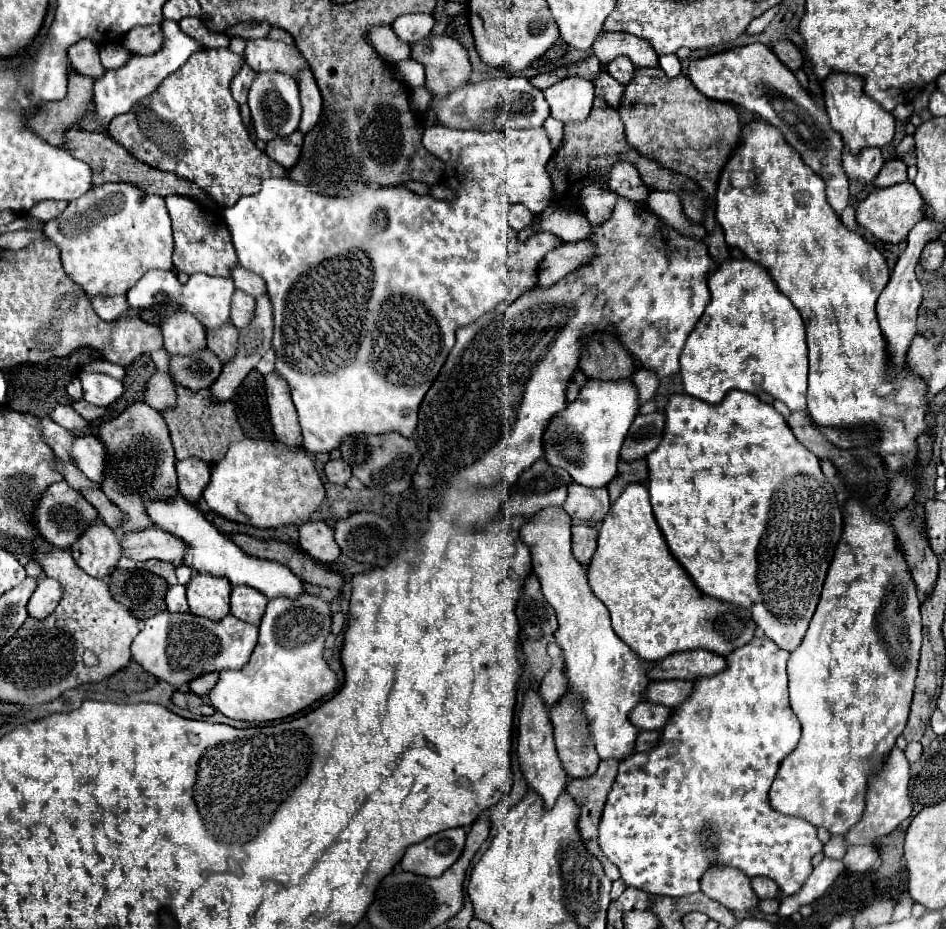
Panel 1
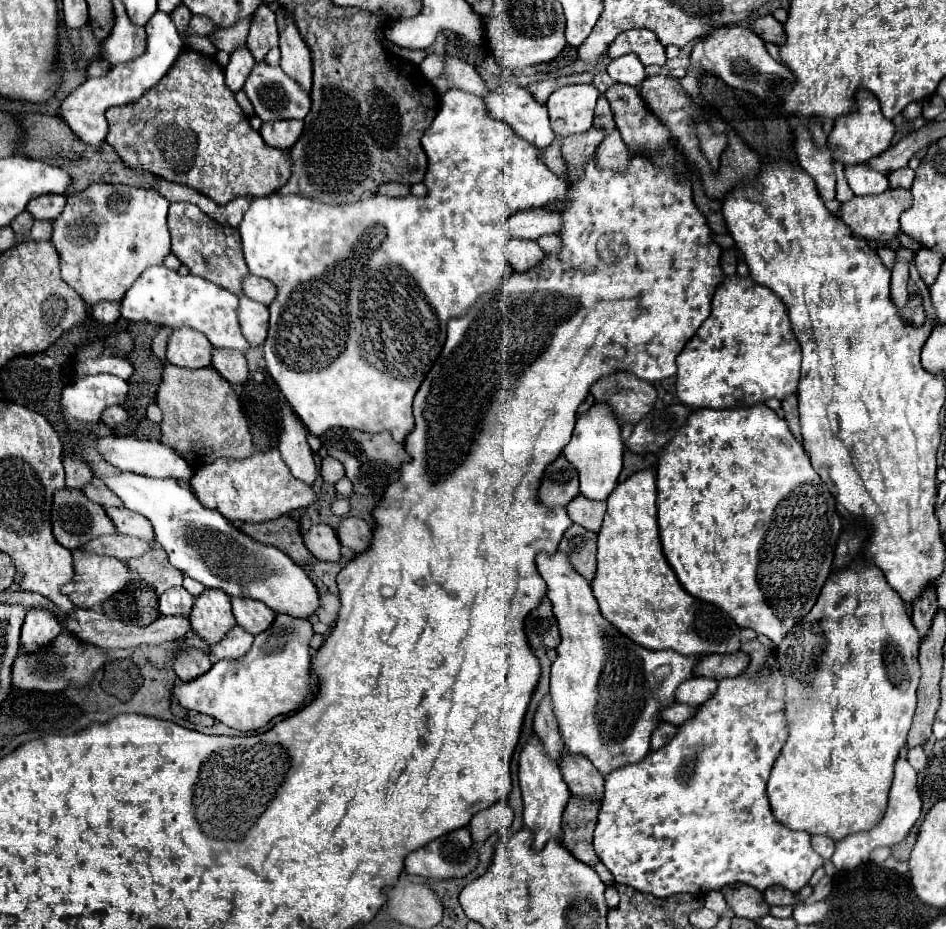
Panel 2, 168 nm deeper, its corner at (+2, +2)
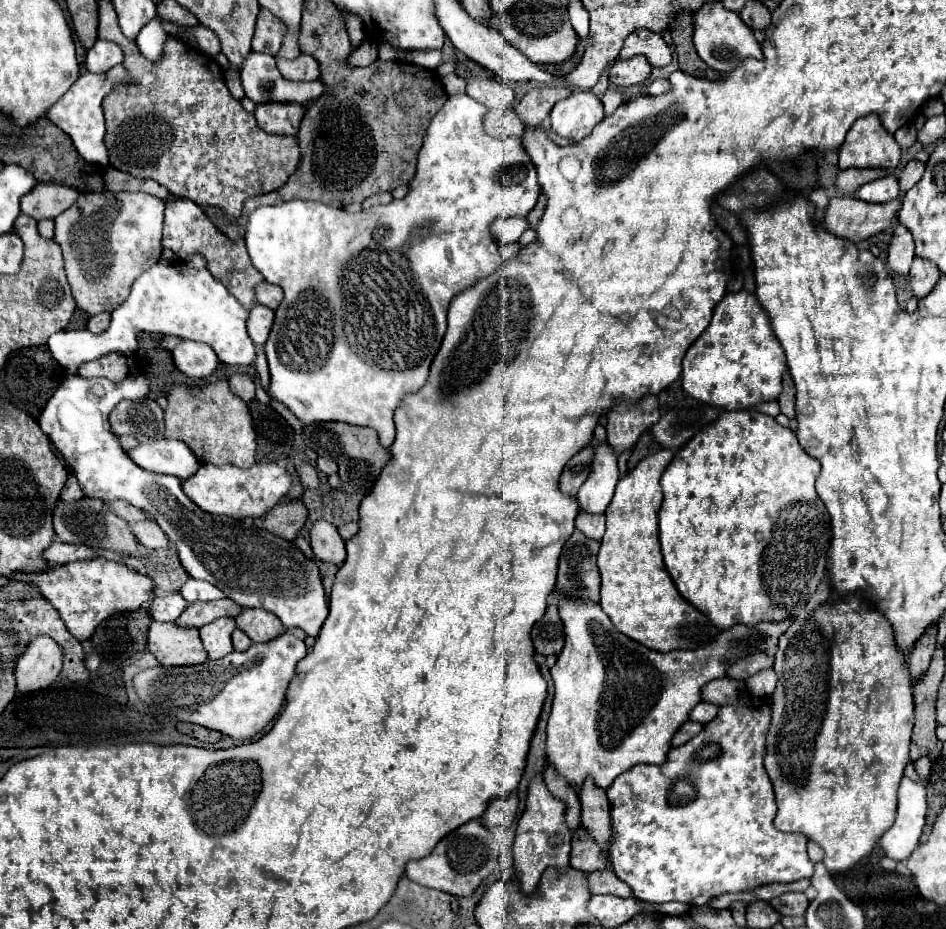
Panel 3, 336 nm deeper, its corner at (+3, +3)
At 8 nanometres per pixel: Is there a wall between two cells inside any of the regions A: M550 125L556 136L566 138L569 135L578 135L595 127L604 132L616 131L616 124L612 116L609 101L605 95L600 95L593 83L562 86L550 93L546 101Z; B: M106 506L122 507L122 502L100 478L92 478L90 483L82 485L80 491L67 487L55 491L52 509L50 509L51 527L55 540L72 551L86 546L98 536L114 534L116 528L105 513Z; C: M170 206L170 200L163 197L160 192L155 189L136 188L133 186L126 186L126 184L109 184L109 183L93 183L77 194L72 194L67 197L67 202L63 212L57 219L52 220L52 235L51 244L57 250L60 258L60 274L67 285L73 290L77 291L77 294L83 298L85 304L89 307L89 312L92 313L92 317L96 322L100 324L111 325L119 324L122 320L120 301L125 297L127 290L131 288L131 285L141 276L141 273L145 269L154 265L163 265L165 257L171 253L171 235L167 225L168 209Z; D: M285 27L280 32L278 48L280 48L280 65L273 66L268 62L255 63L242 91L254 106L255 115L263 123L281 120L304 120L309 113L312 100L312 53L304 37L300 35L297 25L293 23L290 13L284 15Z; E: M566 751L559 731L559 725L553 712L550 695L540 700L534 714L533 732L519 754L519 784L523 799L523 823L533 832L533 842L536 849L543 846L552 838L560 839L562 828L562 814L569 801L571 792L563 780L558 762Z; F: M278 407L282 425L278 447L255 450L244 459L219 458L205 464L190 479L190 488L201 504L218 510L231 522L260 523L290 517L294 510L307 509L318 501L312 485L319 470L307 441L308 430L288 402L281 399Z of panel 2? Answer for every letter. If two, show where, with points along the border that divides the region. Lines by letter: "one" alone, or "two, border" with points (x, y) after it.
A: two, border (600, 95), (594, 106), (593, 125)
B: two, border (80, 492), (92, 500), (103, 507)
C: two, border (119, 302), (101, 299), (89, 308)
D: two, border (280, 65), (280, 68), (287, 75), (309, 93)
E: two, border (533, 731), (546, 753), (557, 763)
F: two, border (278, 447), (278, 452), (288, 469), (298, 479), (311, 485)

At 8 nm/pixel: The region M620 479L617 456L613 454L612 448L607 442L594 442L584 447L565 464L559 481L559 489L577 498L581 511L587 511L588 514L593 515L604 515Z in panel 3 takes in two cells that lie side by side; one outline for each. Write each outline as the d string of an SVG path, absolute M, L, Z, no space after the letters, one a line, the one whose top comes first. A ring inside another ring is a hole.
M607 442L593 443L595 460L588 480L578 490L577 498L581 511L588 514L605 514L621 479L617 456Z
M593 443L584 447L564 466L559 481L559 489L567 495L575 497L583 483L588 480L592 472L592 462L595 460Z

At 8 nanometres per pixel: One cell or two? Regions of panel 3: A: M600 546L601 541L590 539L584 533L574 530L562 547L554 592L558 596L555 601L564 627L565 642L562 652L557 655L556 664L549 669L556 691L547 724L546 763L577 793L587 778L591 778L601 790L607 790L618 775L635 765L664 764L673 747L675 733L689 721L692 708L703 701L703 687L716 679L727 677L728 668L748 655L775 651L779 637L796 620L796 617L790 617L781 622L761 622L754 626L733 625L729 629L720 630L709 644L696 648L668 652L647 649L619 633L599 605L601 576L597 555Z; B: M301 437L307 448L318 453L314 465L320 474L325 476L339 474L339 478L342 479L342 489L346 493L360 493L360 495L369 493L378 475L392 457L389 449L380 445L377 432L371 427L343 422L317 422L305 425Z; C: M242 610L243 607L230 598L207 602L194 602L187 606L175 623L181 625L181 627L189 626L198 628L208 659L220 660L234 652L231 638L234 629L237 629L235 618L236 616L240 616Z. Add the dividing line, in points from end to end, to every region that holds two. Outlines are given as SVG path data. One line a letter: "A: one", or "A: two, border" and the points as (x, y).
A: two, border (558, 596), (564, 596), (570, 600), (598, 603)
B: two, border (319, 456), (323, 455), (331, 458), (337, 464), (339, 473)
C: two, border (234, 618), (216, 618), (198, 629)

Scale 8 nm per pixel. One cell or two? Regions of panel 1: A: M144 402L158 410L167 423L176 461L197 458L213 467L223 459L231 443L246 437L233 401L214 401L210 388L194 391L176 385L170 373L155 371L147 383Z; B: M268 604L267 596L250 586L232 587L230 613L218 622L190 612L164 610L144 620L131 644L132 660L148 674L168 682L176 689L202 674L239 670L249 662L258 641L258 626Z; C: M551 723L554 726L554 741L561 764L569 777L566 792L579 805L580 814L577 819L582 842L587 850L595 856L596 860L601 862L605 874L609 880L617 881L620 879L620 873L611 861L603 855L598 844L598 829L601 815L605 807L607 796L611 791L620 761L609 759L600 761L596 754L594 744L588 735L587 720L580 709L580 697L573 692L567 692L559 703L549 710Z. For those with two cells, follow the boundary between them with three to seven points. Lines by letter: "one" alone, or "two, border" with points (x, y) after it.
A: two, border (176, 385), (174, 387), (176, 395), (174, 406), (165, 408), (160, 412)
B: two, border (230, 613), (244, 621), (257, 627)
C: two, border (600, 761), (594, 772), (587, 777), (569, 779)

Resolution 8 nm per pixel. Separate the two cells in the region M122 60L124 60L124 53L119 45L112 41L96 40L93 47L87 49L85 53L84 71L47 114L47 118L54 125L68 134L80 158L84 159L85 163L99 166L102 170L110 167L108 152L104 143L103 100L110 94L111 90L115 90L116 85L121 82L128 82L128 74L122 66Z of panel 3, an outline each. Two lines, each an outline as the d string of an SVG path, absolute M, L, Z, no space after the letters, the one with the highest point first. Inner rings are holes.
M96 40L91 49L85 53L84 71L101 74L115 65L121 65L124 60L124 53L119 45L112 41Z
M122 64L115 65L110 71L101 74L82 71L74 85L64 93L63 97L60 97L47 114L47 118L54 125L57 125L68 134L80 158L84 159L85 163L99 166L102 170L110 167L108 152L104 143L105 118L103 100L121 82L128 82L128 74Z

